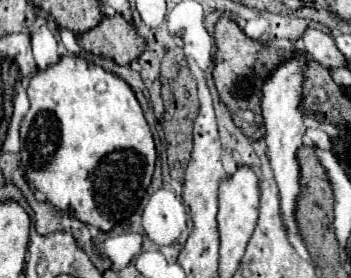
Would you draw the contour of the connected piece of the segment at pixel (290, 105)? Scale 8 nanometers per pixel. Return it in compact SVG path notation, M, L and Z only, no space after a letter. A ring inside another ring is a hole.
M299 54L299 58L293 58L285 64L281 64L273 76L269 76L269 80L263 84L263 100L261 100L261 110L263 110L263 118L265 118L265 128L267 128L267 156L271 162L271 168L275 172L275 182L281 194L281 216L285 226L293 232L299 234L299 226L295 220L295 206L297 206L297 198L301 192L301 182L299 182L299 172L301 166L297 162L297 150L301 148L301 138L305 134L305 124L303 124L303 114L299 110L301 104L301 84L305 80L303 70L305 70L307 58L305 54Z

